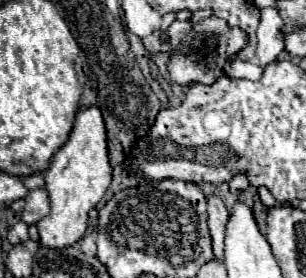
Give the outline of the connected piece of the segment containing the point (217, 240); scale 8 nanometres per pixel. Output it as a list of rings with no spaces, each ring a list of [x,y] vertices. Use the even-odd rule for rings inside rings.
[[[208,197],[208,227],[212,235],[212,249],[216,259],[224,259],[224,233],[230,213],[218,197]]]

